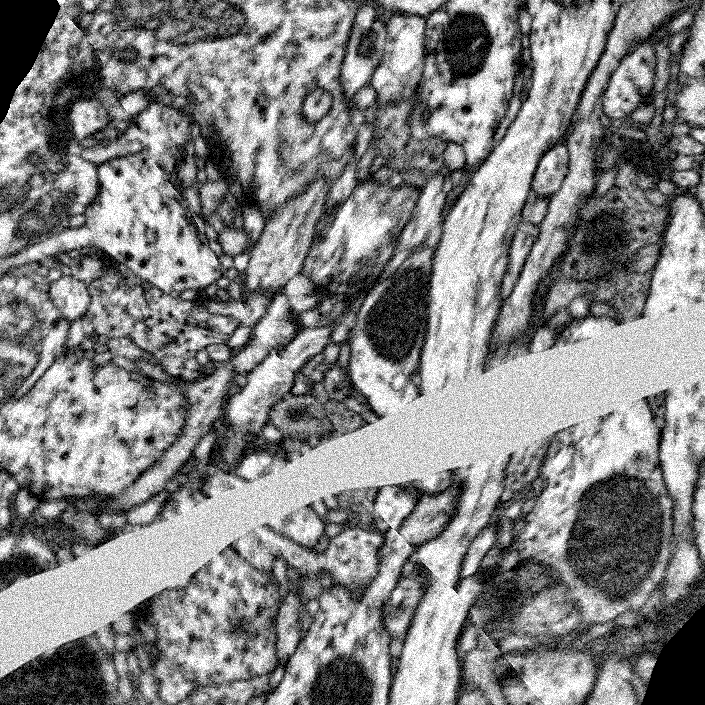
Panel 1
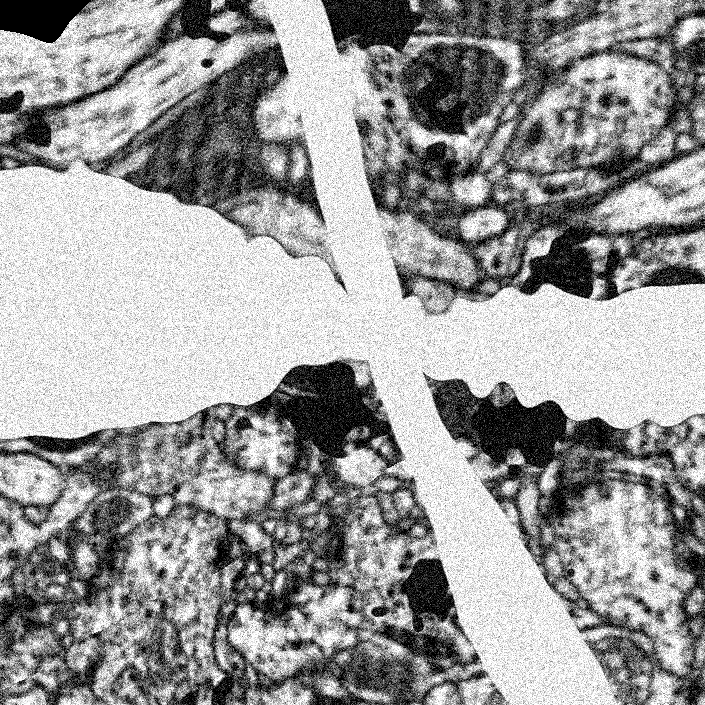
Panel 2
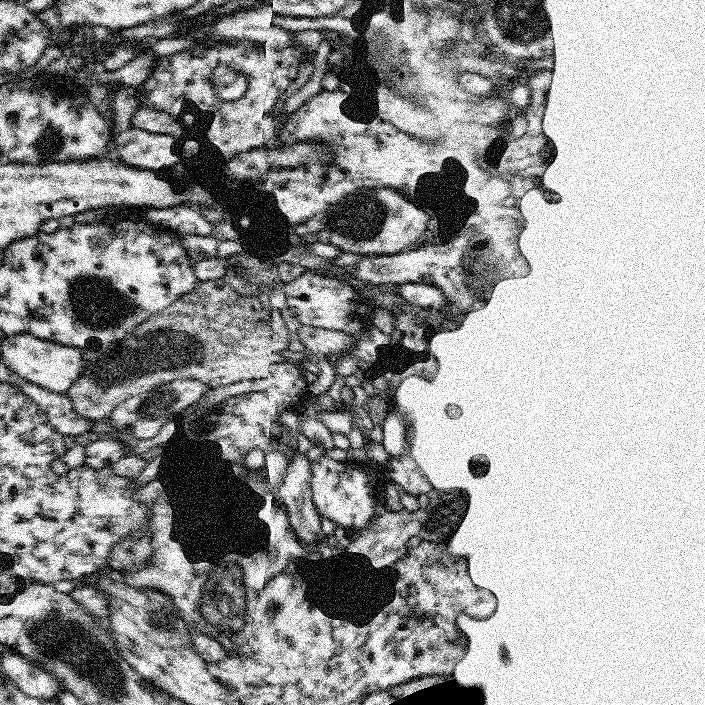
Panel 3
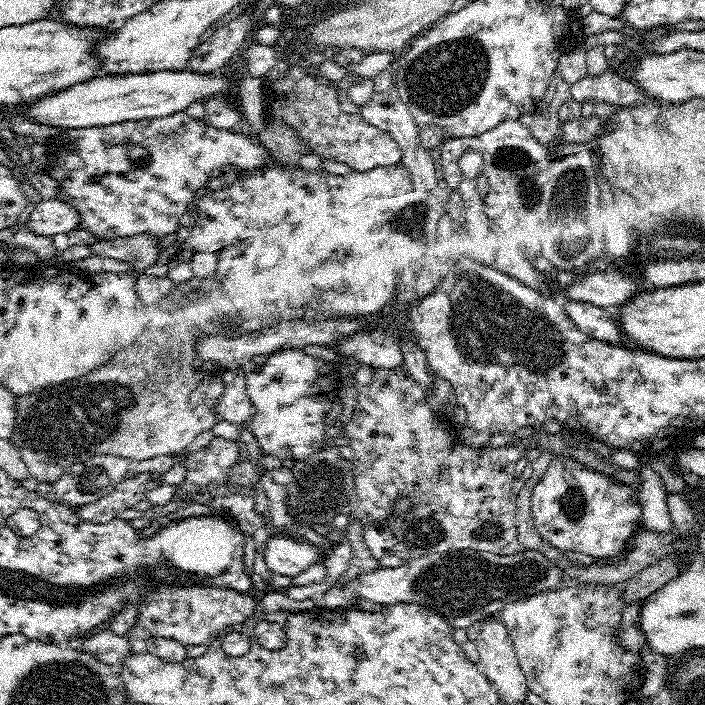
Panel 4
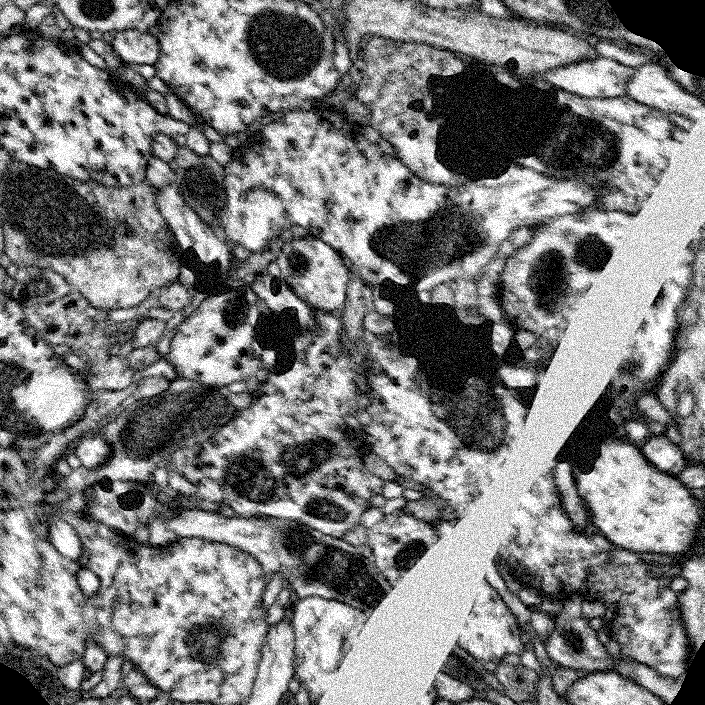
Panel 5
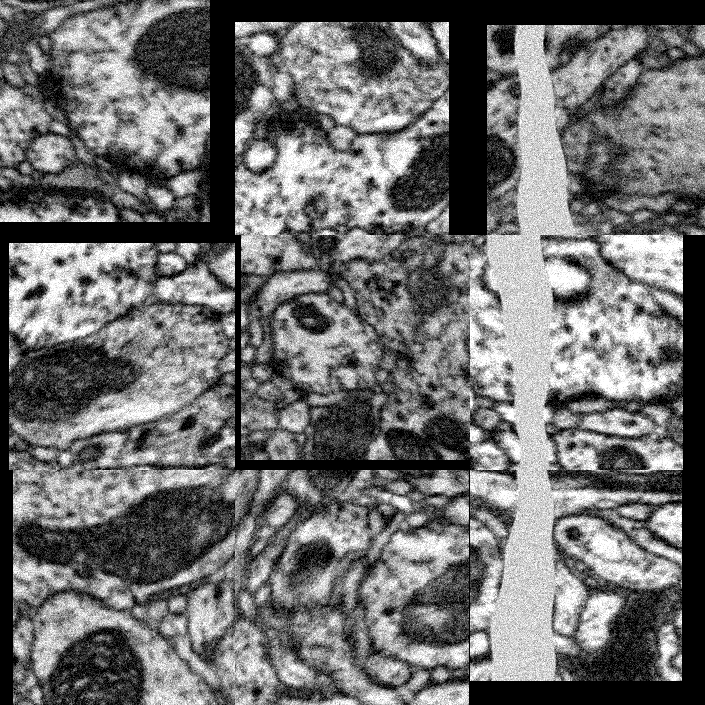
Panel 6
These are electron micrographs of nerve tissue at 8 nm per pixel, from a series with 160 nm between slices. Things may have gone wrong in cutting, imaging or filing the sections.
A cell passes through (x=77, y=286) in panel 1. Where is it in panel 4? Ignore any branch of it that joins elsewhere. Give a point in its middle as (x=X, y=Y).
(x=497, y=656)

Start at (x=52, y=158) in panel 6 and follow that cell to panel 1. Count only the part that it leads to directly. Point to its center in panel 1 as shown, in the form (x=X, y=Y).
(x=553, y=166)

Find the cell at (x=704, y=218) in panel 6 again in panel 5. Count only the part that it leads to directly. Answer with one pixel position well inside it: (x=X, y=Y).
(x=661, y=455)

